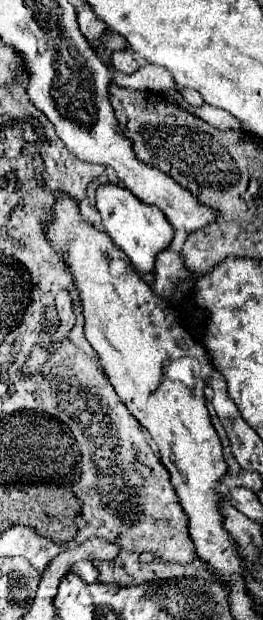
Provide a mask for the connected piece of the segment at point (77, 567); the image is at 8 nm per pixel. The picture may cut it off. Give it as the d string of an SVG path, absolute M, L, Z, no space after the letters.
M83 560L83 562L75 562L75 564L69 568L69 572L77 574L83 582L89 582L89 584L97 580L97 568L95 568L91 562L87 562L87 560Z

